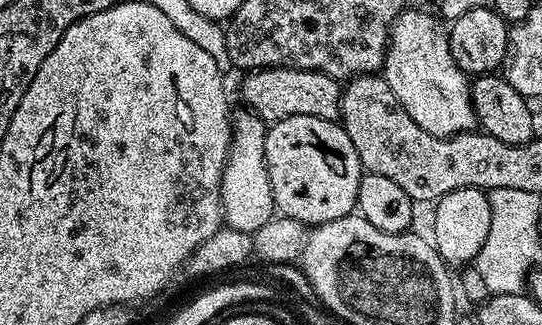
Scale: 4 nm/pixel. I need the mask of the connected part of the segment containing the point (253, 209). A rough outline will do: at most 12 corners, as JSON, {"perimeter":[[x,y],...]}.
{"perimeter":[[234,113],[221,217],[252,235],[274,217],[267,124]]}

